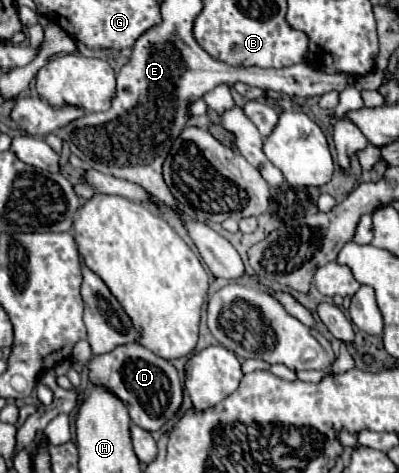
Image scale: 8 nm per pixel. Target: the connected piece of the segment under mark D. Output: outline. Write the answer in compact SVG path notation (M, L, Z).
M127 344L125 348L115 348L105 356L95 356L89 362L89 370L89 384L103 384L111 388L127 402L131 420L143 430L161 430L183 404L181 380L173 364L141 344Z

